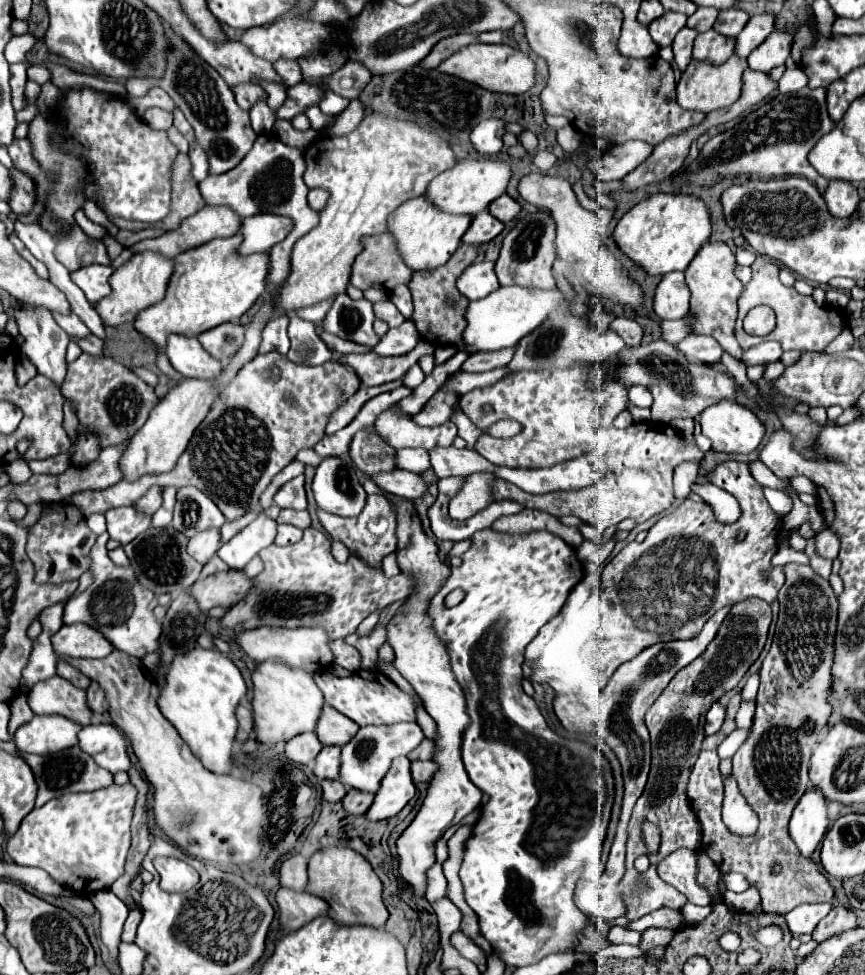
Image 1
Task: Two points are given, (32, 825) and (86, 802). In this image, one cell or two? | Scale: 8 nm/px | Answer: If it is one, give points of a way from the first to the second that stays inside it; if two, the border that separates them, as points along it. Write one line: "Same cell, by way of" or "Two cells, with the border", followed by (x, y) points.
Same cell, by way of (60, 823)

